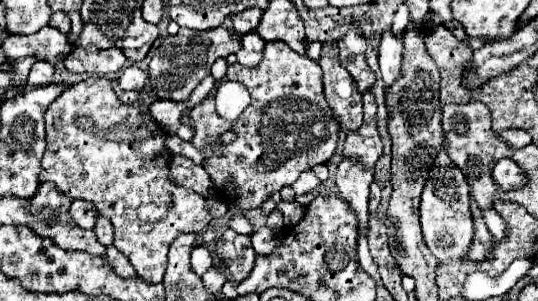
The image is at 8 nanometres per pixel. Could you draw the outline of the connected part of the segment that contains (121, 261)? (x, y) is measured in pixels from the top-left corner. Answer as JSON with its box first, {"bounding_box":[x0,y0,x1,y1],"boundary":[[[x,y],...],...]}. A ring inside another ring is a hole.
{"bounding_box":[105,245,135,277],"boundary":[[[109,245],[107,247],[107,255],[105,255],[113,267],[113,271],[117,271],[117,275],[121,277],[133,277],[135,271],[129,263],[129,259],[125,259],[125,255],[121,255],[121,251],[115,247],[115,245]]]}

